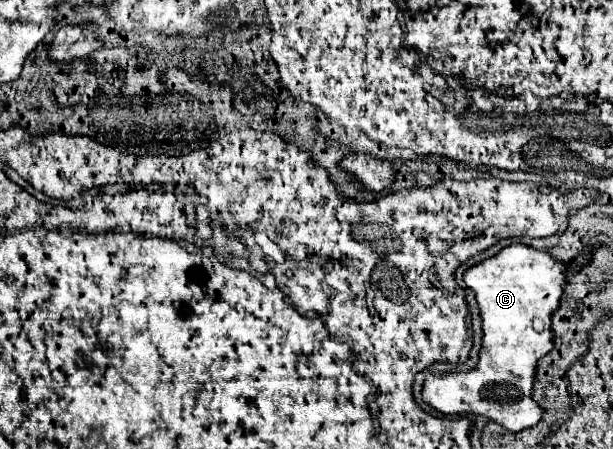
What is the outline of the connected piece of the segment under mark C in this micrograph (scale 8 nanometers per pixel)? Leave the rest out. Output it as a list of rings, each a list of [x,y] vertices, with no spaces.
[[[511,244],[499,254],[471,266],[463,274],[467,288],[475,292],[479,304],[479,316],[483,326],[483,342],[479,350],[479,362],[469,372],[457,374],[429,374],[423,384],[423,402],[443,414],[475,414],[499,422],[509,432],[521,432],[535,426],[541,420],[541,406],[531,400],[531,388],[535,380],[535,364],[553,348],[551,314],[559,306],[559,296],[565,284],[565,266],[551,258],[547,252],[535,250],[527,244]]]

